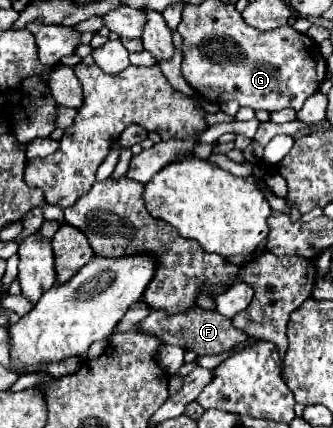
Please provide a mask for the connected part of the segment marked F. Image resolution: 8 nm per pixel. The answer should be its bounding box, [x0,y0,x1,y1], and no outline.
[142,306,248,356]

